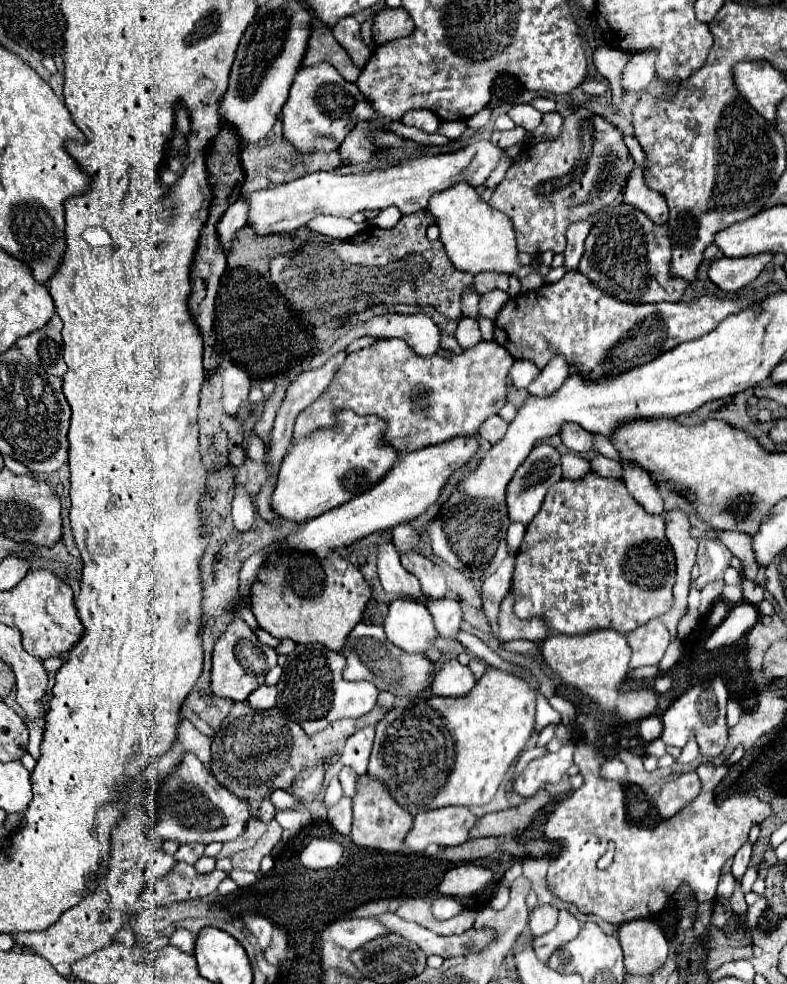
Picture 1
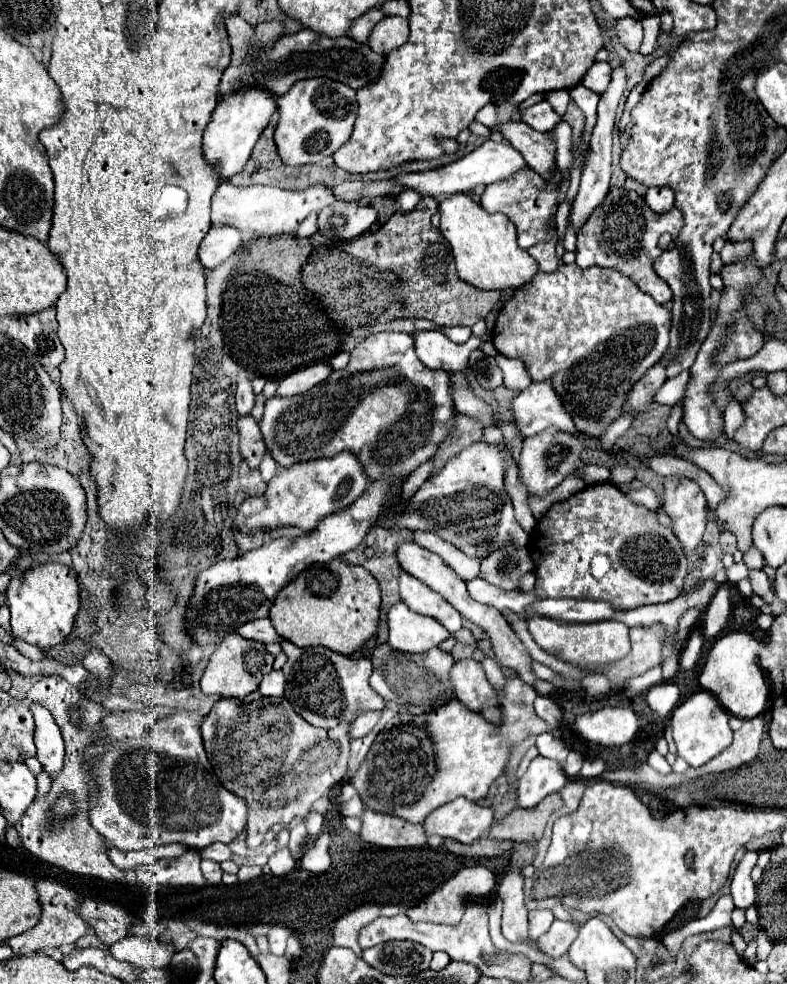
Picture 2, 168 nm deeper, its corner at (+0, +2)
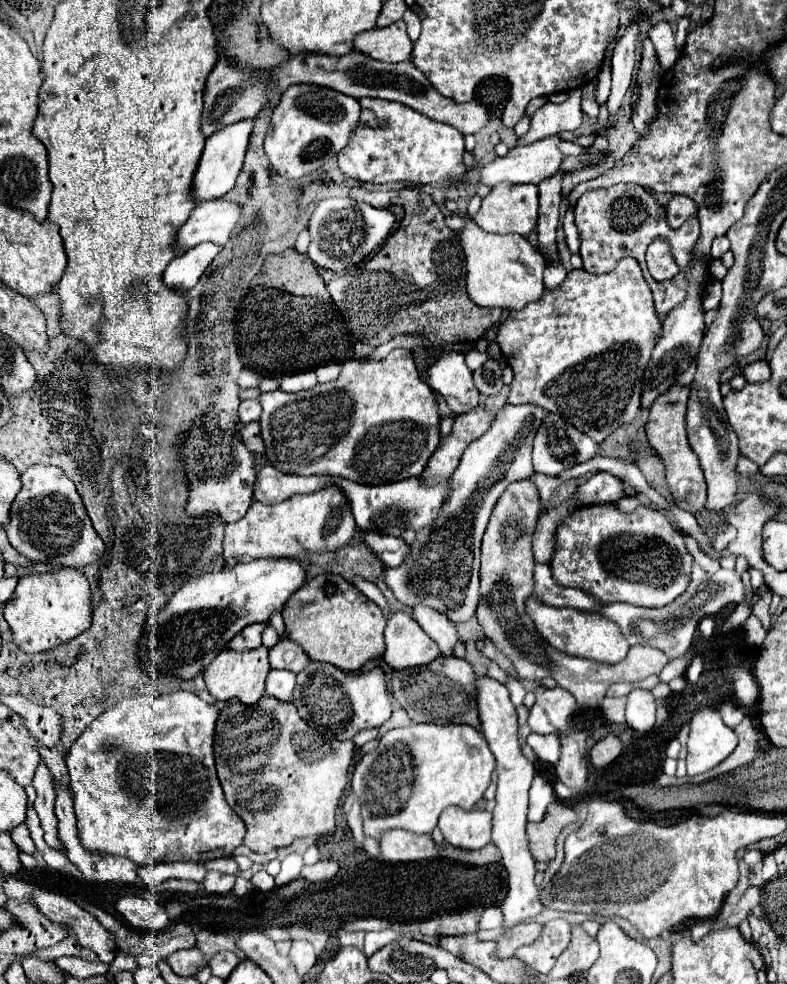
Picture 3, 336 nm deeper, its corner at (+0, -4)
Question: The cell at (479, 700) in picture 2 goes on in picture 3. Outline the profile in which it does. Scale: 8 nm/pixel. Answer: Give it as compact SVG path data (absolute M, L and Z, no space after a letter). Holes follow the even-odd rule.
M478 677L478 711L484 729L484 737L490 745L490 751L496 757L498 771L498 793L496 793L496 809L494 809L494 831L492 841L498 845L502 853L502 863L508 871L508 897L502 903L502 913L506 927L510 929L516 923L536 917L544 907L540 901L540 887L534 883L536 875L536 859L530 853L530 843L526 835L526 813L528 813L528 789L536 775L534 763L530 763L518 745L518 723L516 723L516 707L510 701L508 689L490 679Z

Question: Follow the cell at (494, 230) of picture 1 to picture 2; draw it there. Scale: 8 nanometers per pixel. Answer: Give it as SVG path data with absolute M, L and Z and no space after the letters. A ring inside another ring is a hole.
M450 195L440 201L440 233L450 243L460 279L478 289L518 289L532 281L538 263L516 243L516 227L502 213L488 213L470 195Z

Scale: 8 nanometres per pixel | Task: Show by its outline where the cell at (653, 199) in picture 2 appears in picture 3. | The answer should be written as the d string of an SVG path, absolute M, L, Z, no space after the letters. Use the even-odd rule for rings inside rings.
M676 195L666 205L666 215L668 215L668 223L672 225L672 229L678 229L690 217L696 217L696 213L698 213L698 205L690 197L684 197L684 195Z

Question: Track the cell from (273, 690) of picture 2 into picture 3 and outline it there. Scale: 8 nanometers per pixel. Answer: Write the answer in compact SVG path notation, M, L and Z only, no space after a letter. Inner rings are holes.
M270 669L266 679L266 695L272 695L280 701L292 701L296 687L296 673L284 669Z

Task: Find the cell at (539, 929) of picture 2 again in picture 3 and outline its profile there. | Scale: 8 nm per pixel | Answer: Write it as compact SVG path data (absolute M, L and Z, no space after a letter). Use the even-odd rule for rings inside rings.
M520 923L508 929L498 941L496 941L496 957L508 959L516 953L518 947L532 943L540 935L542 925L540 923Z

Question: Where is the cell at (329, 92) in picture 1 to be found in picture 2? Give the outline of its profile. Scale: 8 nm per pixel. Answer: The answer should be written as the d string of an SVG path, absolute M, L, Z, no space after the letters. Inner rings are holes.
M310 77L296 81L290 91L276 99L280 119L274 131L278 155L286 165L318 163L340 149L352 135L358 115L356 91L340 81L326 77Z

